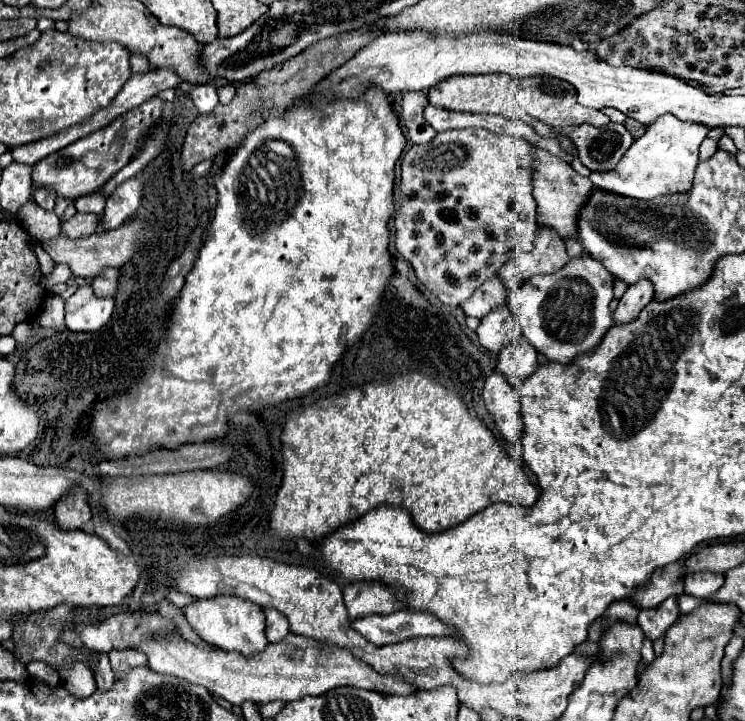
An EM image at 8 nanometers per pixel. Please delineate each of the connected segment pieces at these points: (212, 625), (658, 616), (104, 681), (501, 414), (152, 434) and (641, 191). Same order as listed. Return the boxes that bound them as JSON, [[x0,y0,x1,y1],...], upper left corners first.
[[183,595,269,655],[637,597,679,641],[95,653,113,689],[483,371,523,445],[85,85,407,460],[589,113,711,199]]

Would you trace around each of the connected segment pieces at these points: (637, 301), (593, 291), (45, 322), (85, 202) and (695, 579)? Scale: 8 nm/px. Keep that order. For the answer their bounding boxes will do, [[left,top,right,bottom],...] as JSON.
[[613,277,653,325],[507,253,615,361],[39,297,65,329],[73,193,105,215],[685,571,725,599]]

